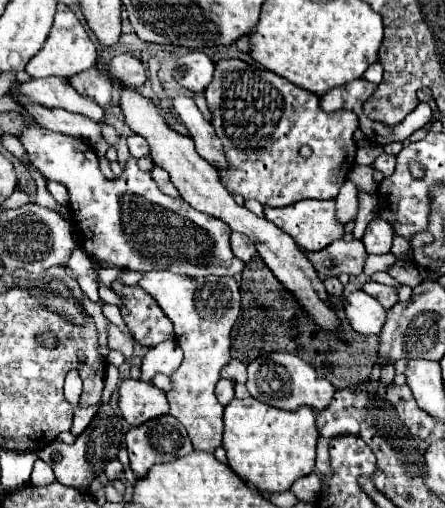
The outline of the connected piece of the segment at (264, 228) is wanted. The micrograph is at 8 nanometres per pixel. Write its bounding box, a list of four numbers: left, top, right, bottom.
[120,87,338,331]

